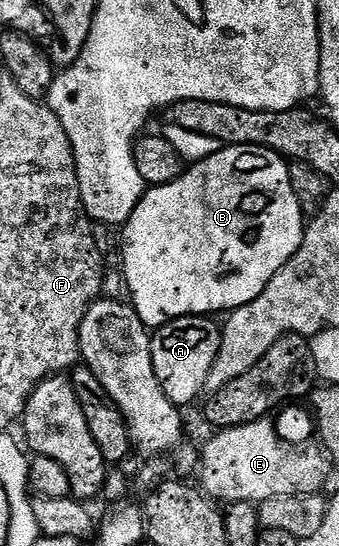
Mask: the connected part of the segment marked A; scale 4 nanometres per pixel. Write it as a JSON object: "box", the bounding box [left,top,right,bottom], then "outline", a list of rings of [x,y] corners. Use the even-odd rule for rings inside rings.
{"box":[151,316,223,406],"outline":[[[182,316],[176,320],[168,320],[154,329],[151,337],[153,370],[169,402],[186,406],[193,403],[199,395],[204,395],[209,370],[213,370],[213,362],[217,358],[217,350],[223,337],[220,325],[213,321],[211,316]]]}

